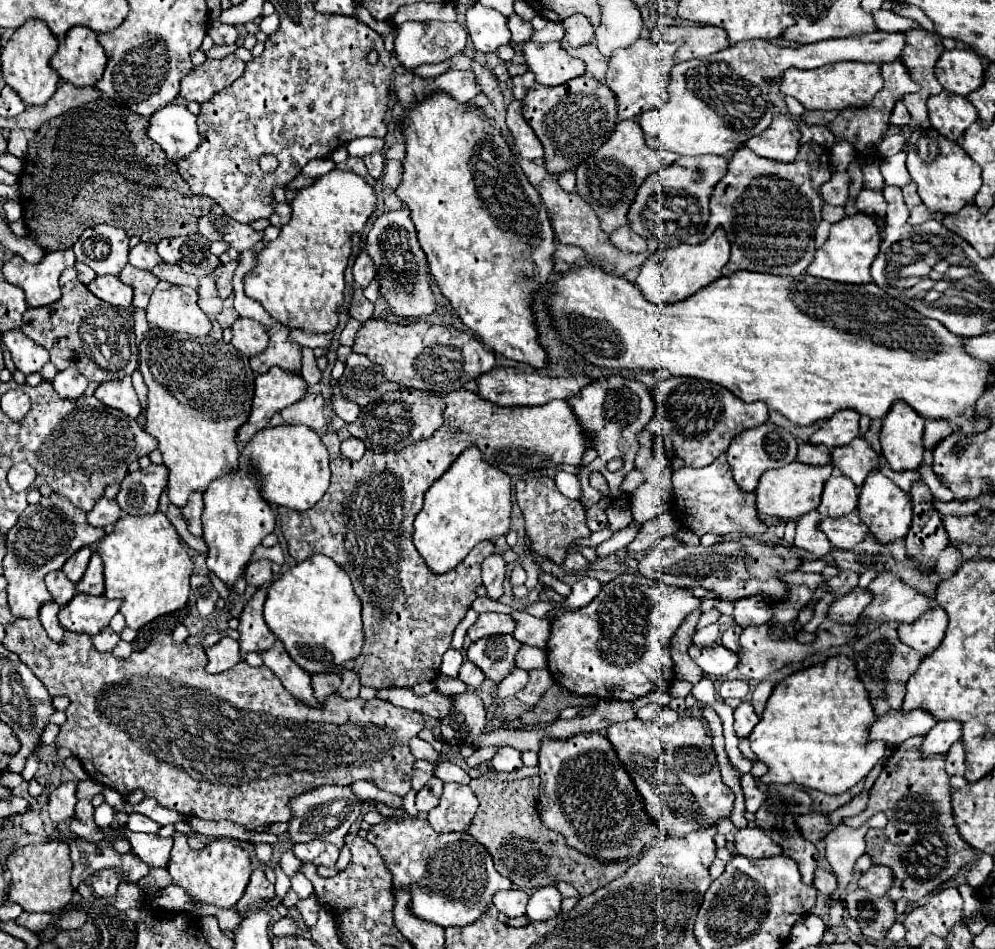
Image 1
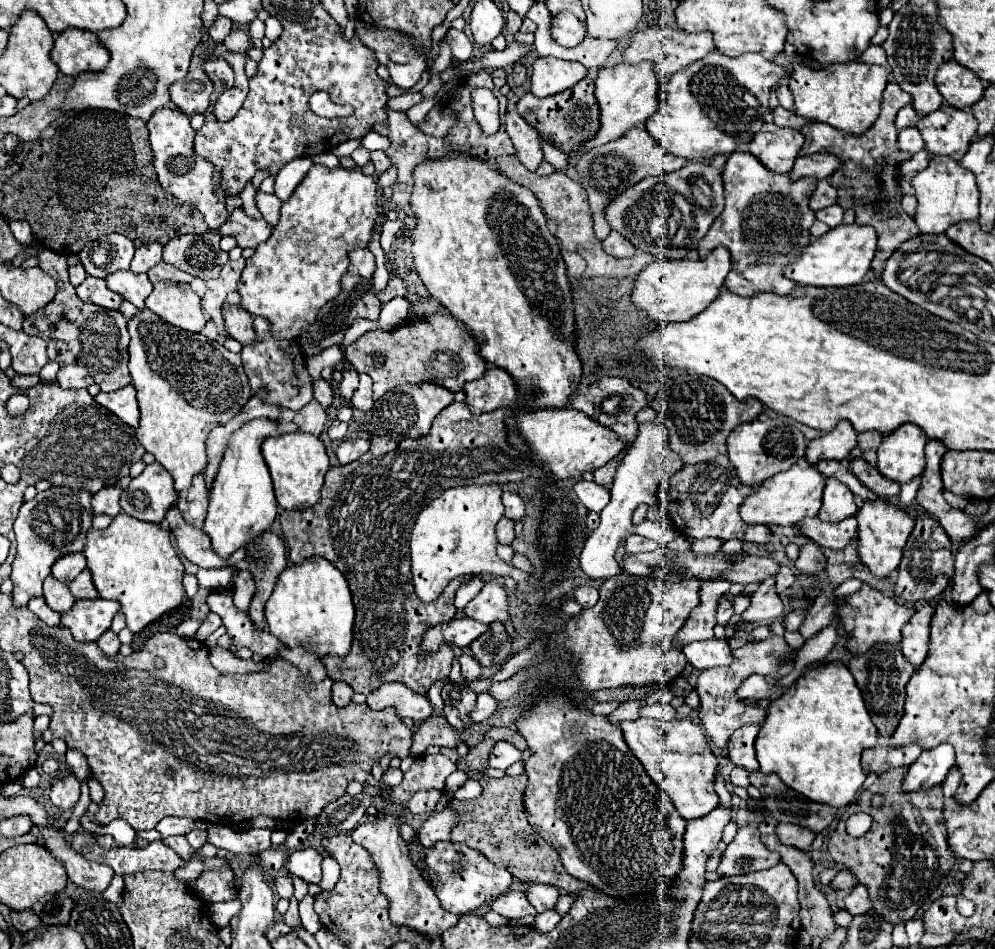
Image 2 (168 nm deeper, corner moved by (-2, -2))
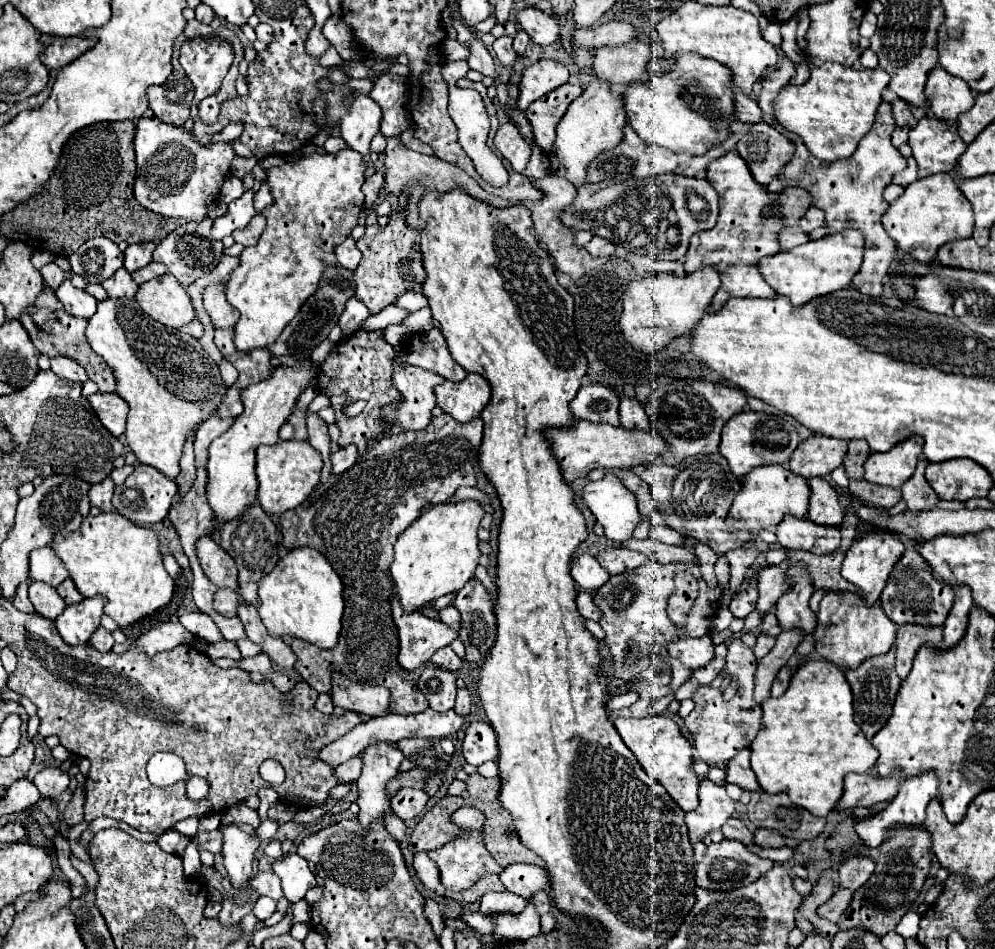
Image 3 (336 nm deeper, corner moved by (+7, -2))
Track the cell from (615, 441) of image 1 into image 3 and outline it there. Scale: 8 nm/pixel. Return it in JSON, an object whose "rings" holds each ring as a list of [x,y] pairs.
{"rings":[[[588,384],[578,390],[576,398],[570,402],[570,410],[576,418],[584,418],[588,422],[606,422],[612,426],[620,426],[618,400],[620,396],[614,388]]]}

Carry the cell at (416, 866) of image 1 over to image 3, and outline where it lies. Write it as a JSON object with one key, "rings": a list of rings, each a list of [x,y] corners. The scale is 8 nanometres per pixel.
{"rings":[[[460,808],[453,816],[452,820],[462,828],[462,836],[458,836],[456,840],[448,842],[442,848],[436,848],[430,852],[430,860],[434,860],[434,864],[440,870],[440,882],[444,888],[452,890],[452,892],[464,892],[468,888],[472,888],[482,876],[486,874],[500,874],[502,868],[492,860],[492,856],[488,854],[488,850],[482,844],[482,834],[480,828],[484,824],[484,815],[475,808]]]}

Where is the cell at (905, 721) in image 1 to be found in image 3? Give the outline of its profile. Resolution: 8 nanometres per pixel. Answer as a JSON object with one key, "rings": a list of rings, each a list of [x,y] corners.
{"rings":[[[870,772],[864,774],[850,774],[844,782],[844,796],[840,800],[842,810],[852,810],[854,806],[870,808],[874,804],[892,800],[898,792],[902,776],[894,772],[894,776],[872,776]]]}

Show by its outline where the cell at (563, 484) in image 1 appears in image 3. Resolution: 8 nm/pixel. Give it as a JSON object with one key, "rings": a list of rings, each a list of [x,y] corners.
{"rings":[[[612,474],[602,480],[588,482],[582,488],[582,500],[604,526],[604,534],[614,542],[628,540],[640,522],[634,494],[628,492]]]}

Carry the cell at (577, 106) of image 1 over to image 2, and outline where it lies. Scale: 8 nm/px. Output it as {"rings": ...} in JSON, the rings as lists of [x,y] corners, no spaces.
{"rings":[[[583,78],[573,88],[559,92],[555,96],[549,96],[549,98],[537,98],[537,96],[531,96],[531,92],[527,92],[525,96],[519,98],[517,110],[539,134],[547,136],[555,148],[567,154],[571,146],[583,140],[589,140],[589,136],[593,136],[599,128],[599,108],[595,104],[593,90],[595,90],[593,80]]]}

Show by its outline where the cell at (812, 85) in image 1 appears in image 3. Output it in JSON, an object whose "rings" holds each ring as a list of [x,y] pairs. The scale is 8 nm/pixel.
{"rings":[[[826,62],[818,68],[812,68],[808,82],[800,86],[788,84],[780,90],[774,100],[774,116],[784,128],[800,134],[816,158],[828,162],[848,158],[872,128],[876,110],[882,102],[882,90],[888,86],[888,82],[890,76],[886,76],[886,72],[880,68],[856,70]]]}

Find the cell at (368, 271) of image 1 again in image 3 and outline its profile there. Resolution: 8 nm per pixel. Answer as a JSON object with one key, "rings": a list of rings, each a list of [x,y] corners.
{"rings":[[[352,238],[344,240],[338,248],[336,248],[336,260],[340,266],[348,268],[348,270],[356,270],[358,262],[360,262],[360,250],[356,248],[356,242]]]}

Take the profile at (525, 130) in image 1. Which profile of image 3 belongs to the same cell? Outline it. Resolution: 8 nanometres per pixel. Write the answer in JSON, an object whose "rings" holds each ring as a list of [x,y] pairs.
{"rings":[[[512,122],[500,124],[494,144],[516,172],[522,174],[526,170],[528,160],[530,160],[530,146],[526,144],[526,140],[522,140],[518,128],[514,128]]]}

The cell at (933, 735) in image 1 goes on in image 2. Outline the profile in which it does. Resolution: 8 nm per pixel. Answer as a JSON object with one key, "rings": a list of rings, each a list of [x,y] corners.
{"rings":[[[941,744],[931,752],[923,752],[903,778],[903,792],[931,790],[943,784],[947,772],[955,766],[955,752],[949,744]]]}

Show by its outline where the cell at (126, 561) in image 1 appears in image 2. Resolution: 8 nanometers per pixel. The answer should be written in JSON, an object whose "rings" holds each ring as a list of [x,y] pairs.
{"rings":[[[121,512],[105,530],[91,528],[87,532],[83,556],[87,558],[87,568],[91,570],[99,596],[121,604],[121,612],[125,614],[131,632],[143,630],[147,624],[183,602],[183,564],[175,554],[169,530],[163,530],[159,524],[141,522]]]}

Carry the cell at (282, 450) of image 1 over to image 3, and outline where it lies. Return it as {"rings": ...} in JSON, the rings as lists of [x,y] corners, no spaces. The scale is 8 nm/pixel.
{"rings":[[[286,440],[272,446],[260,446],[256,452],[258,502],[266,514],[284,514],[300,506],[320,480],[322,458],[308,440]]]}

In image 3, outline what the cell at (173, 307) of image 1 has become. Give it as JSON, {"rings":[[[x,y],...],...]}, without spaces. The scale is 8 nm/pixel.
{"rings":[[[170,274],[144,282],[136,294],[136,302],[150,318],[170,328],[180,328],[196,316],[188,292]]]}

